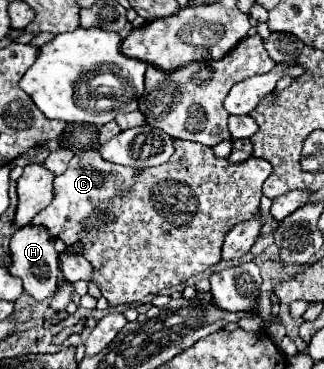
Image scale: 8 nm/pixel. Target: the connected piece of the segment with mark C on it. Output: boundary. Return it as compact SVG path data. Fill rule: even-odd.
M96 149L80 151L70 161L68 169L54 179L54 199L44 211L40 211L32 219L32 223L46 227L52 237L62 239L66 245L76 245L80 241L80 233L86 229L84 227L86 217L100 209L100 203L104 203L104 197L128 195L132 185L136 183L138 175L140 175L140 169L110 163L110 161L102 159L100 151L96 151Z

